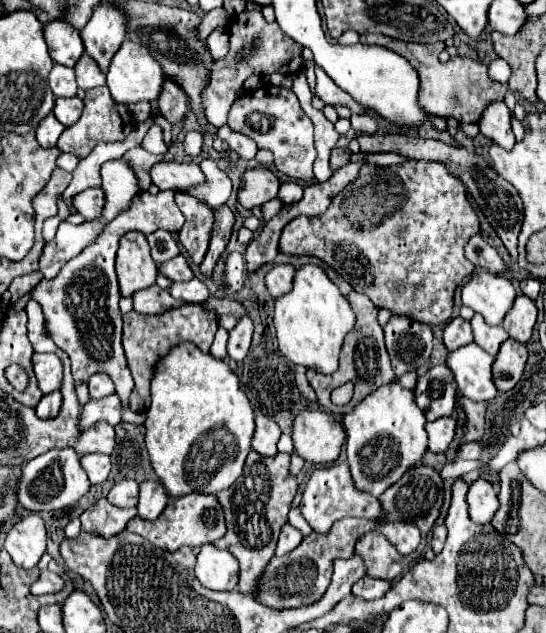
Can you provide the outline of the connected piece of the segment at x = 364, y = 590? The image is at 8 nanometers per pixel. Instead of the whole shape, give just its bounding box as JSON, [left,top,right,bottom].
[351,577,391,601]

